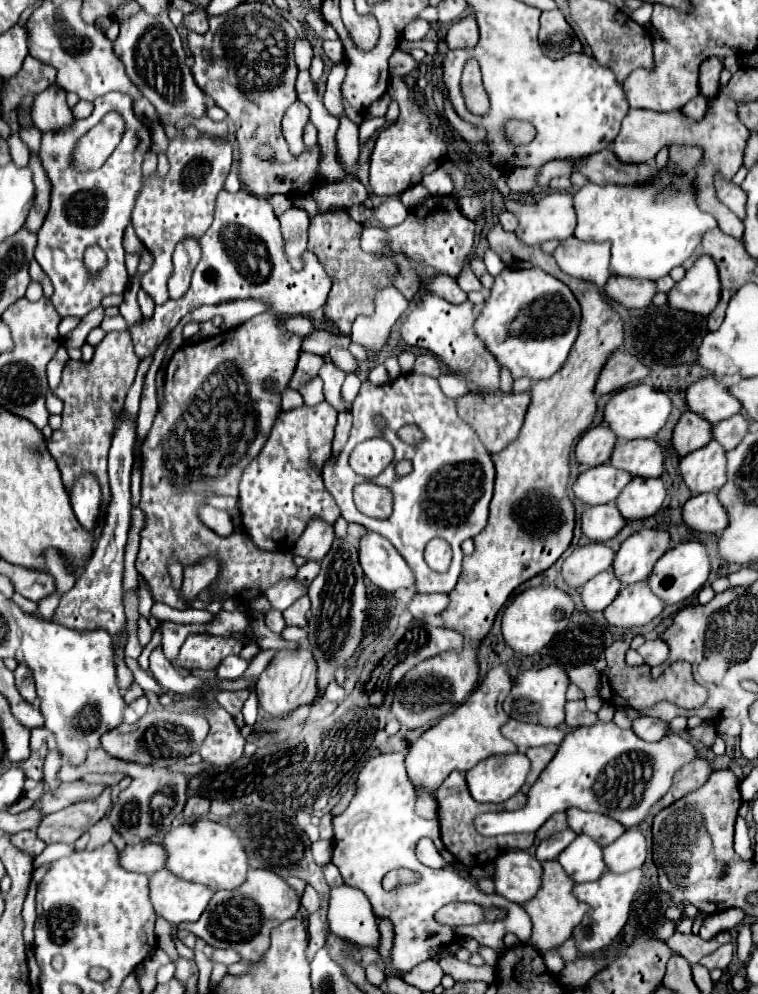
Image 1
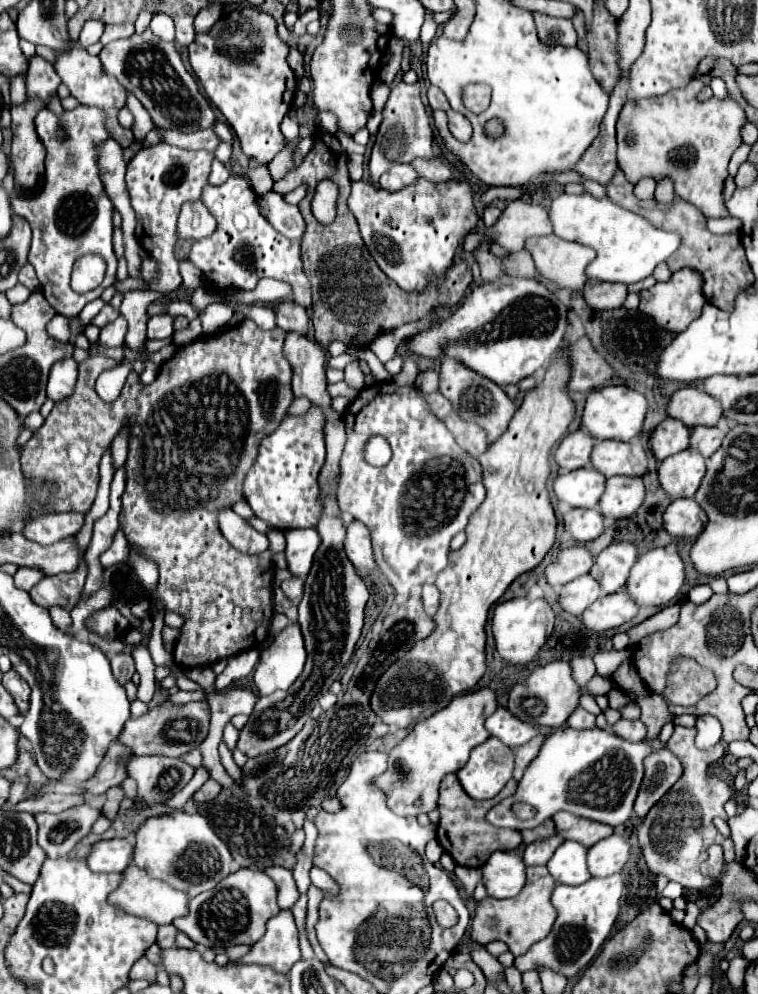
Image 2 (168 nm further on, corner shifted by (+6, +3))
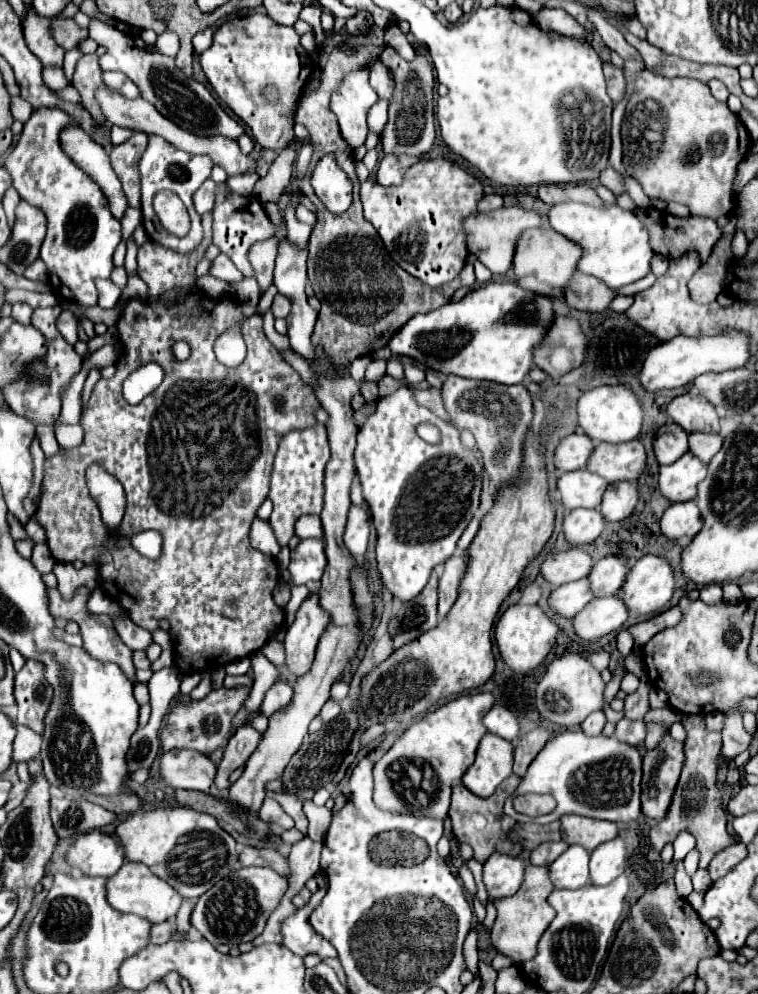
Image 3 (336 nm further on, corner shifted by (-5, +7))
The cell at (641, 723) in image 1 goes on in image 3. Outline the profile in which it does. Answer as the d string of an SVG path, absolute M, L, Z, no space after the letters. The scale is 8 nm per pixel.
M621 718L617 722L617 728L615 728L615 736L627 744L643 744L645 740L645 734L647 734L647 728L645 728L645 722L643 720L629 720L629 718Z

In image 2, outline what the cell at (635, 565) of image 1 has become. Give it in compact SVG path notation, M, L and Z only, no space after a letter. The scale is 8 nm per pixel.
M618 542L602 550L590 570L590 576L598 580L602 594L614 594L624 588L630 568L638 560L638 548L632 542Z

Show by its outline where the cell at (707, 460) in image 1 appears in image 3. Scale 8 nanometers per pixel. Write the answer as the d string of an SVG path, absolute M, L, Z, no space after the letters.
M693 452L683 454L677 462L661 466L659 488L669 502L687 502L697 496L697 484L707 476L707 464Z

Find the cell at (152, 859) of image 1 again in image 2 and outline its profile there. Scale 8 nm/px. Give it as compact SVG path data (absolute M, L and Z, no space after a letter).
M98 840L86 854L88 868L94 872L124 872L130 866L134 846L128 840Z

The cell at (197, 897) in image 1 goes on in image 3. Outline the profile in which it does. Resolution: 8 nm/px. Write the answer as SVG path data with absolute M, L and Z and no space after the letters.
M125 862L121 866L121 870L117 872L117 876L109 878L107 900L113 908L117 908L121 912L143 916L149 922L165 922L169 918L175 918L183 904L181 894L171 884L157 878L145 864L139 864L139 862Z

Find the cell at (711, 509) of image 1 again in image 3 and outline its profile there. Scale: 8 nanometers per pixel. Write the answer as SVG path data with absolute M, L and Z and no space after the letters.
M695 500L671 504L665 510L665 516L661 518L661 532L665 532L671 540L677 540L683 536L693 538L701 528L703 528L703 520Z

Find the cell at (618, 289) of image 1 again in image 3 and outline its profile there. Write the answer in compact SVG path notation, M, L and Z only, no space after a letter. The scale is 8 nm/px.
M577 272L577 276L573 276L573 280L569 282L569 288L565 288L567 304L575 310L585 310L585 312L607 310L615 296L617 296L617 290L581 272Z

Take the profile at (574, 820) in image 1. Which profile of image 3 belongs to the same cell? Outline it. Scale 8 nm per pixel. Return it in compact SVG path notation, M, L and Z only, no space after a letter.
M567 814L561 818L561 834L567 844L581 844L591 852L599 844L613 840L617 836L617 824L607 820Z

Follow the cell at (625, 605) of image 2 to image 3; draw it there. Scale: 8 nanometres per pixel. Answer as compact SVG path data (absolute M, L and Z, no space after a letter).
M601 596L591 600L573 620L575 632L583 640L599 640L601 636L621 628L629 618L629 608L621 596Z

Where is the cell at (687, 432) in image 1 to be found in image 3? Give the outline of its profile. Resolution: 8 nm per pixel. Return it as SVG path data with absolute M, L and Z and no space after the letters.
M667 422L657 430L655 456L659 464L673 464L689 452L689 434L675 422Z

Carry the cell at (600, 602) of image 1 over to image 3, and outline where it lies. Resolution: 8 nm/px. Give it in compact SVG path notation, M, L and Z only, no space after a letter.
M581 578L569 584L563 584L559 588L555 588L551 592L549 604L557 610L557 614L573 618L577 616L591 600L595 598L593 590L591 590L591 582L589 578Z

